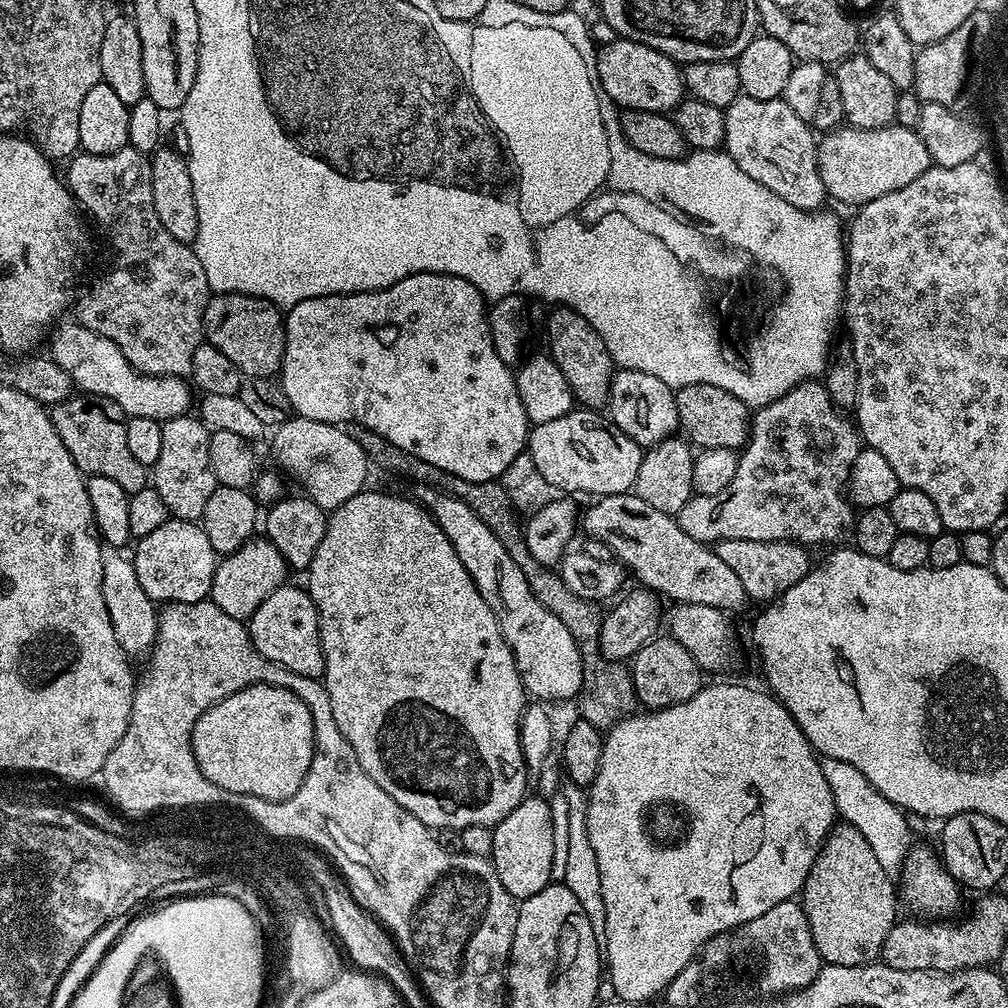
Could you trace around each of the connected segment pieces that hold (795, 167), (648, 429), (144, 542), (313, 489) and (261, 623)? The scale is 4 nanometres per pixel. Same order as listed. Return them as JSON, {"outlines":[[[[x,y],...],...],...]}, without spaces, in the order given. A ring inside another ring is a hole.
{"outlines":[[[[743,94],[738,97],[729,108],[724,109],[724,121],[726,122],[726,134],[723,147],[728,155],[742,166],[744,173],[754,182],[766,186],[778,198],[790,202],[792,206],[798,206],[804,212],[819,209],[823,200],[826,200],[822,175],[819,173],[819,158],[817,156],[817,137],[810,127],[809,121],[798,118],[790,106],[781,98],[778,100],[763,100],[762,98],[750,98]]],[[[621,368],[613,375],[607,407],[612,408],[611,423],[641,446],[667,440],[675,433],[672,431],[680,428],[674,389],[666,386],[662,378],[654,378],[654,374],[646,374],[642,370]]],[[[170,518],[162,526],[158,526],[158,530],[139,537],[134,544],[134,553],[138,582],[152,601],[164,604],[193,604],[199,600],[209,599],[218,554],[210,546],[210,538],[206,538],[199,523]]],[[[292,416],[273,432],[272,454],[275,460],[302,484],[305,495],[319,508],[331,512],[365,489],[370,471],[368,455],[343,427],[314,422],[305,416]]],[[[291,582],[274,590],[270,598],[254,610],[246,624],[252,645],[270,662],[302,674],[306,678],[320,680],[324,674],[324,651],[320,645],[320,619],[312,597],[303,587],[295,588]]]]}

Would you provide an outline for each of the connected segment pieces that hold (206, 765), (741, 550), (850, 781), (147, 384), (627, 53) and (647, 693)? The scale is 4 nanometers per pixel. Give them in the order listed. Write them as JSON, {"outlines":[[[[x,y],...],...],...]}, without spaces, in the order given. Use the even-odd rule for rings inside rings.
{"outlines":[[[[252,684],[203,712],[191,732],[199,769],[220,789],[285,801],[297,793],[313,760],[313,716],[292,691],[272,684]]],[[[720,540],[714,546],[714,550],[718,554],[718,558],[722,558],[722,562],[726,562],[726,566],[730,566],[730,570],[734,570],[734,574],[738,574],[738,578],[742,581],[742,590],[746,590],[749,601],[752,602],[755,602],[755,600],[764,600],[760,602],[768,602],[773,598],[779,598],[786,589],[790,586],[794,586],[794,582],[801,580],[810,567],[810,561],[808,561],[809,549],[791,540],[779,540],[778,542]]],[[[825,757],[822,762],[823,774],[826,776],[830,788],[835,794],[834,802],[837,815],[845,822],[855,826],[862,834],[871,850],[877,855],[882,868],[890,874],[899,871],[912,847],[910,841],[910,828],[907,815],[896,804],[886,799],[869,782],[860,770],[850,766],[848,762]]],[[[79,322],[64,323],[57,323],[51,329],[50,359],[58,362],[58,366],[62,366],[66,374],[70,374],[73,385],[77,389],[93,396],[110,398],[110,402],[118,402],[118,406],[122,406],[125,417],[154,418],[163,422],[183,416],[191,409],[188,408],[191,404],[193,407],[193,389],[181,377],[144,376],[138,370],[134,370],[134,366],[130,366],[122,350],[114,342],[110,342],[110,338],[102,338],[102,334],[94,334]]],[[[619,38],[603,45],[595,53],[594,76],[600,85],[600,91],[609,101],[621,104],[621,109],[633,112],[671,113],[685,99],[684,74],[681,65],[666,54],[646,46]]],[[[660,634],[653,638],[630,661],[632,680],[636,684],[636,699],[648,710],[669,708],[675,704],[694,698],[701,688],[705,687],[706,676],[694,662],[690,650],[682,646],[682,642],[673,640],[671,635]],[[705,679],[705,680],[704,680]]]]}

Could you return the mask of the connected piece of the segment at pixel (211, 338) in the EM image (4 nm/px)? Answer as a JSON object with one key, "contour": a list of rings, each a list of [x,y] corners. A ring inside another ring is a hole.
{"contour":[[[218,292],[209,295],[204,315],[204,340],[212,344],[234,366],[238,366],[241,377],[275,377],[284,362],[284,347],[287,334],[284,332],[285,313],[257,296],[237,292]]]}

